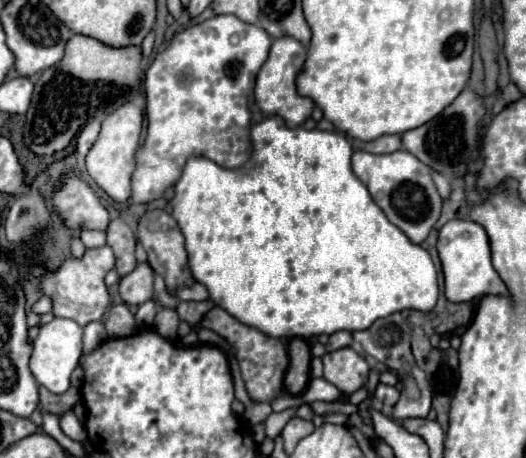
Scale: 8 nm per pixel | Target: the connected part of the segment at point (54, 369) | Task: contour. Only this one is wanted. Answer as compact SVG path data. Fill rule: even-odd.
M53 318L49 324L41 326L39 336L33 342L33 354L31 354L31 372L35 380L45 386L53 394L63 394L69 390L69 378L75 370L83 348L83 328L75 320L65 318Z

